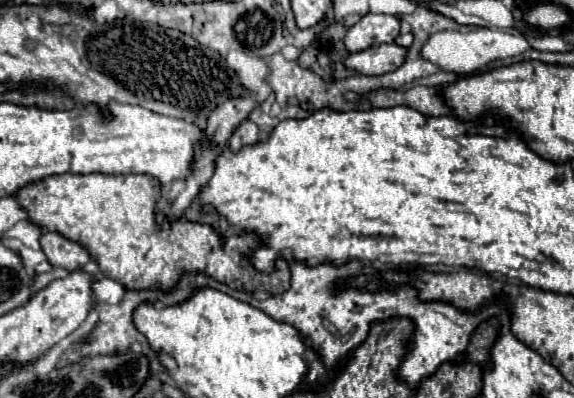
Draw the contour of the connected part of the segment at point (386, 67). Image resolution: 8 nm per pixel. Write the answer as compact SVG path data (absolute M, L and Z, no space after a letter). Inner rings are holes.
M375 44L367 50L347 54L343 58L343 64L359 74L375 76L399 68L403 64L403 58L405 58L405 48L397 44Z

